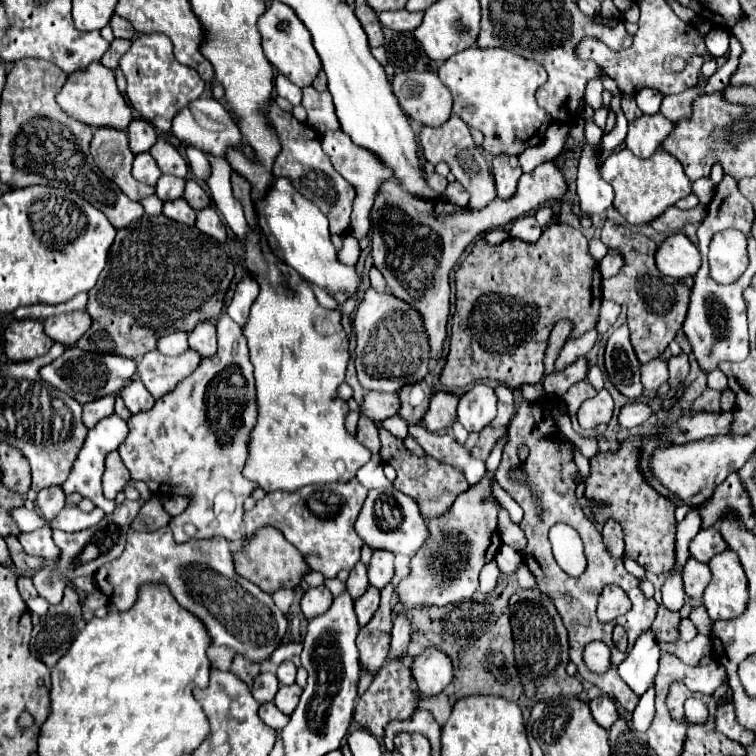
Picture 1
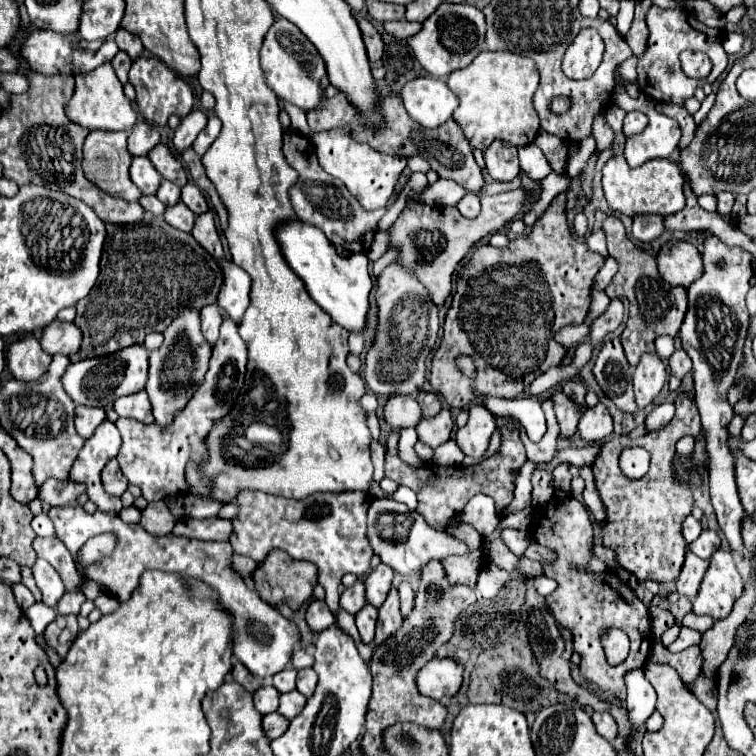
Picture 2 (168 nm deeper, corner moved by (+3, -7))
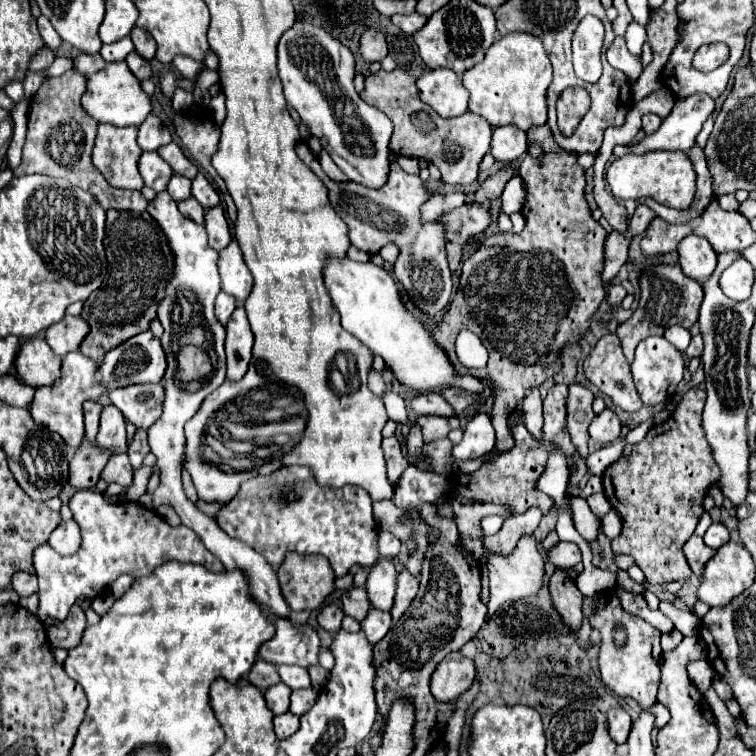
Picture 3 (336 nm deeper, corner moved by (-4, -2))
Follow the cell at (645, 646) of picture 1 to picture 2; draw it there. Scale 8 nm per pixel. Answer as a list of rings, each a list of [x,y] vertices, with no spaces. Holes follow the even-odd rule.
[[[635,669],[625,675],[625,685],[627,685],[625,707],[629,713],[629,721],[633,725],[633,735],[635,731],[643,729],[643,723],[655,711],[655,689],[653,685],[649,685],[643,673],[645,673],[643,669]]]

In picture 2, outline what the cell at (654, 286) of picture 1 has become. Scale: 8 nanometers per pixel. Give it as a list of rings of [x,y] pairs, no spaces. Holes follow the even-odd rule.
[[[607,217],[603,221],[603,231],[607,237],[607,249],[609,255],[615,257],[619,263],[619,271],[615,273],[613,281],[607,287],[607,297],[627,297],[629,301],[629,319],[625,325],[625,331],[621,333],[621,343],[627,355],[629,365],[637,365],[641,355],[655,353],[655,339],[661,335],[675,337],[679,333],[679,327],[683,323],[685,311],[687,311],[687,289],[685,287],[671,287],[667,285],[657,271],[655,257],[639,249],[625,233],[623,223],[617,217]]]

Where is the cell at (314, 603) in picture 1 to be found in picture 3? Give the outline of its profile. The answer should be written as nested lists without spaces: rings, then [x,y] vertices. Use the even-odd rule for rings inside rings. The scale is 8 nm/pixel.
[[[326,604],[318,614],[318,624],[328,632],[338,632],[342,618],[344,618],[344,614],[336,604]]]

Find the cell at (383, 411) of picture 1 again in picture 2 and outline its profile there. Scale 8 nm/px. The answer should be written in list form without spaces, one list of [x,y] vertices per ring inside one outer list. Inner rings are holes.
[[[393,395],[383,405],[383,419],[391,429],[415,427],[421,421],[421,407],[411,395]]]

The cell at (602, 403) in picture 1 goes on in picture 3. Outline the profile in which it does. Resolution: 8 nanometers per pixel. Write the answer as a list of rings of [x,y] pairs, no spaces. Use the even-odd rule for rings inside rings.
[[[610,408],[600,412],[592,420],[592,424],[590,424],[590,438],[592,440],[596,440],[596,442],[606,446],[606,444],[616,442],[618,436],[620,436],[620,420],[618,420],[618,416]]]

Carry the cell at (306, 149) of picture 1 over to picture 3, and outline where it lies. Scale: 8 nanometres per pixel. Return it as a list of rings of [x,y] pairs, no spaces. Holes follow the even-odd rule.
[[[300,142],[296,146],[296,152],[300,160],[326,184],[330,194],[330,204],[336,208],[340,218],[350,228],[352,244],[358,250],[368,252],[370,256],[378,254],[384,244],[390,242],[396,244],[400,248],[398,264],[394,264],[396,280],[404,284],[408,296],[414,300],[414,304],[420,310],[424,310],[430,316],[440,314],[446,308],[452,292],[452,278],[450,278],[450,268],[448,268],[446,248],[444,248],[444,224],[440,220],[422,222],[420,216],[420,206],[428,202],[434,192],[426,190],[424,182],[418,176],[406,174],[398,164],[390,166],[390,178],[380,190],[366,188],[356,182],[338,184],[324,174],[318,158],[312,154],[306,142]]]

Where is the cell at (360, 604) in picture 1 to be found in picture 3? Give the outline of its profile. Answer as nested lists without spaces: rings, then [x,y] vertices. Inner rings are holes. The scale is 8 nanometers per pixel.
[[[372,608],[372,610],[368,612],[368,616],[360,622],[360,626],[362,626],[362,632],[366,634],[366,640],[368,640],[372,646],[376,646],[376,644],[386,636],[386,632],[388,632],[388,628],[390,628],[390,614]]]

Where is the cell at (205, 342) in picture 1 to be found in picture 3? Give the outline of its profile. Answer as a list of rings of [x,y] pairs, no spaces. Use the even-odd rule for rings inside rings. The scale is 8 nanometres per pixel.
[[[220,292],[218,298],[216,298],[216,318],[220,320],[220,324],[226,326],[230,314],[234,312],[234,308],[236,308],[236,298],[228,296],[226,292]]]

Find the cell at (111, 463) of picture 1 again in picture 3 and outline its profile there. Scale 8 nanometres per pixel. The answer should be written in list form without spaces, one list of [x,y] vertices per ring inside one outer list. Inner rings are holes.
[[[120,452],[120,454],[116,454],[116,456],[112,456],[108,460],[108,464],[104,466],[100,478],[106,480],[108,484],[110,482],[118,482],[124,488],[128,488],[132,484],[132,472],[134,470],[132,470],[132,466],[128,462],[128,454],[126,452]]]

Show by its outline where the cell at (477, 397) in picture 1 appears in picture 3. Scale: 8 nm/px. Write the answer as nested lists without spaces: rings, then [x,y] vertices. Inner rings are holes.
[[[488,412],[476,414],[464,430],[464,438],[454,446],[456,460],[470,460],[488,454],[494,448],[494,428]]]

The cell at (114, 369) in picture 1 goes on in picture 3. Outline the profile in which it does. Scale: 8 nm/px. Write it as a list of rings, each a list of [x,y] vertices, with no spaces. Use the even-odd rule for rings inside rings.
[[[150,330],[132,336],[118,348],[106,354],[106,360],[100,364],[100,378],[108,386],[108,390],[122,388],[128,384],[146,384],[146,382],[160,382],[166,372],[166,354],[158,338],[152,336]]]

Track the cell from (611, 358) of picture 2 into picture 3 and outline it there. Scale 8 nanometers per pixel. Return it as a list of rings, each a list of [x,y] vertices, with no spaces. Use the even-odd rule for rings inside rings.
[[[606,334],[584,360],[586,378],[624,412],[642,408],[642,400],[632,382],[630,364],[626,362],[616,334]]]

